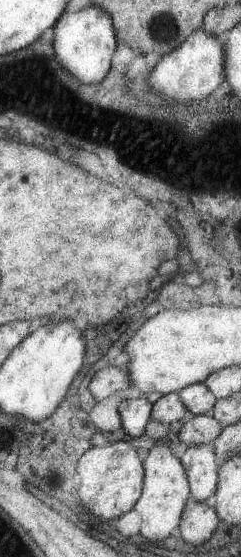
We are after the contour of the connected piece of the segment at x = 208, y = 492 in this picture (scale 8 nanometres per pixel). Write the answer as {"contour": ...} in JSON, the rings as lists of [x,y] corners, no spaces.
{"contour":[[[213,444],[187,446],[180,459],[185,470],[191,501],[212,500],[217,481],[219,462],[213,453]]]}

